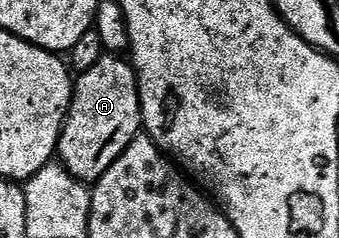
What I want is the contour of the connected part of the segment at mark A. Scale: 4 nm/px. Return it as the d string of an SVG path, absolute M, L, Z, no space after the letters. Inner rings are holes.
M104 56L84 74L74 79L71 92L71 107L67 119L63 121L63 131L59 133L57 158L61 165L79 182L94 184L113 168L113 160L129 148L134 138L140 137L143 124L143 109L139 99L139 76L134 65L123 56Z

